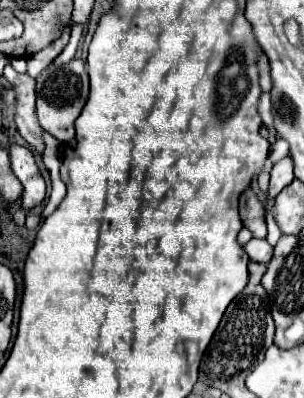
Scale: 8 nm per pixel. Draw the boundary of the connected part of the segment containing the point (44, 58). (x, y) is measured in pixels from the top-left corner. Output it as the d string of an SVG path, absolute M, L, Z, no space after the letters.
M64 28L62 36L58 40L54 40L50 46L46 46L44 50L40 50L32 58L28 58L28 74L38 76L64 50L64 46L68 44L68 36L70 36L70 30Z

